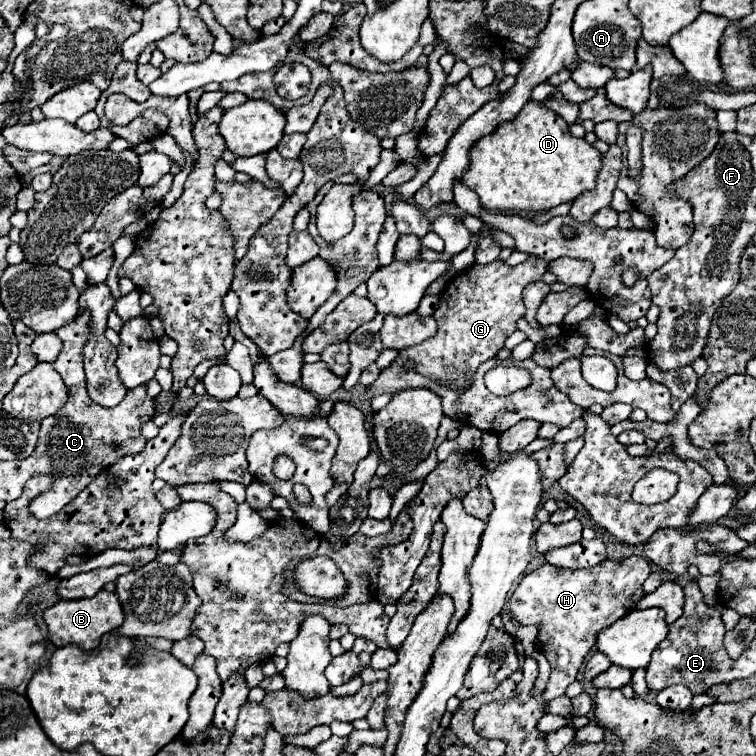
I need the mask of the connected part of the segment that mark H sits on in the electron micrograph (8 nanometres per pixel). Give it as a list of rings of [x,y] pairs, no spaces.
[[[632,555],[620,561],[604,559],[592,569],[562,569],[544,563],[524,575],[508,601],[508,609],[520,625],[538,627],[536,645],[552,665],[550,681],[544,689],[544,701],[564,695],[566,687],[576,681],[584,657],[594,645],[596,633],[630,613],[636,607],[634,595],[640,595],[640,599],[646,595],[642,583],[650,575],[650,569],[652,563],[648,559]]]

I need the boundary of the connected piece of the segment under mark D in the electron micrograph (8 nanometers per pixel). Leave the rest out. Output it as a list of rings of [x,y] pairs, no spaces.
[[[528,101],[514,121],[500,123],[470,147],[470,165],[462,175],[462,183],[478,193],[488,211],[546,211],[564,201],[575,200],[579,192],[594,189],[600,165],[600,153],[586,139],[572,137],[562,117],[538,101]]]

